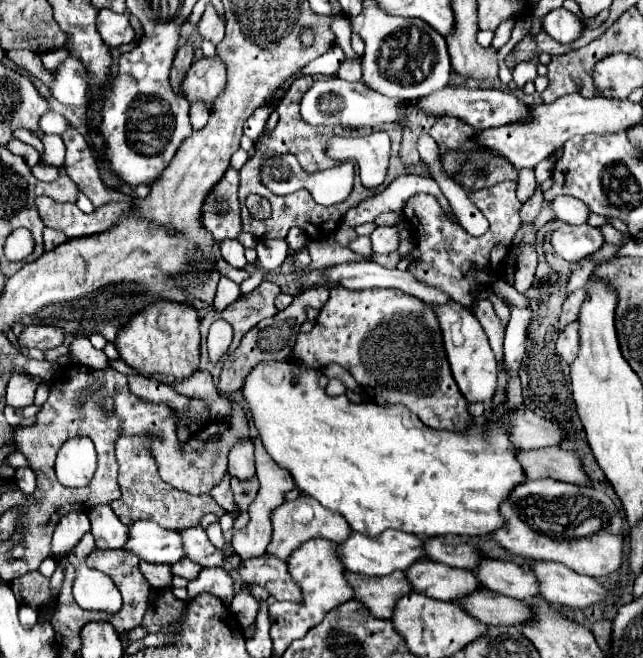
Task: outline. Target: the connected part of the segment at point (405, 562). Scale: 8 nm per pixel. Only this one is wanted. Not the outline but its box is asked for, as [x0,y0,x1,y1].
[335,530,425,576]

